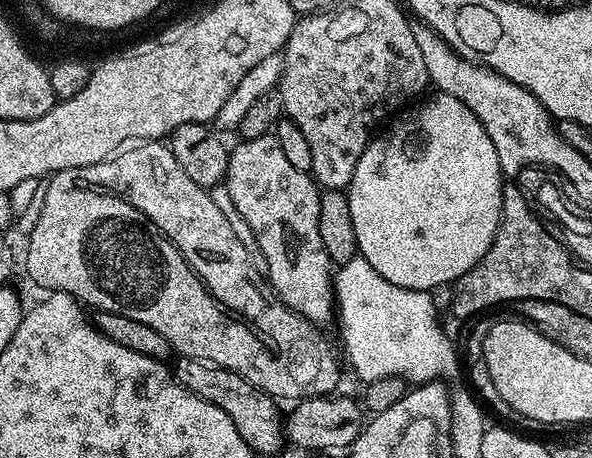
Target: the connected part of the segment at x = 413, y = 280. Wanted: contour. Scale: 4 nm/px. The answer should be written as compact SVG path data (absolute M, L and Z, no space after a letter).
M437 92L435 96L429 101L421 100L419 102L421 105L417 109L409 108L404 121L398 122L393 129L373 136L368 142L362 159L358 159L358 167L354 167L352 182L346 190L350 203L350 219L354 219L354 235L359 256L364 257L366 263L370 263L370 267L374 267L378 275L382 275L382 279L390 279L390 283L398 287L425 291L436 291L439 285L451 286L459 277L466 275L466 271L473 269L486 255L486 251L492 245L492 240L496 238L496 228L500 225L500 209L506 184L498 163L498 151L494 151L494 143L490 143L490 135L486 135L486 127L482 127L474 111L470 111L470 107L462 103L462 99L449 93Z

